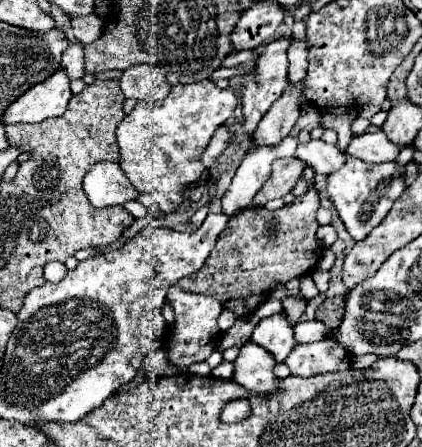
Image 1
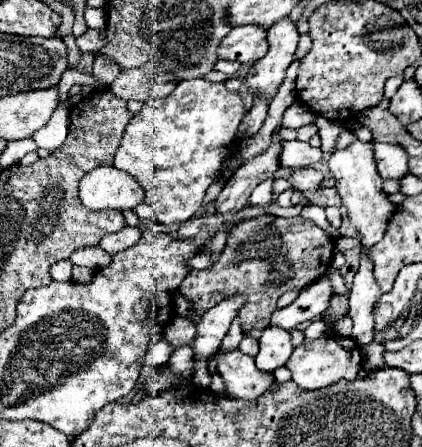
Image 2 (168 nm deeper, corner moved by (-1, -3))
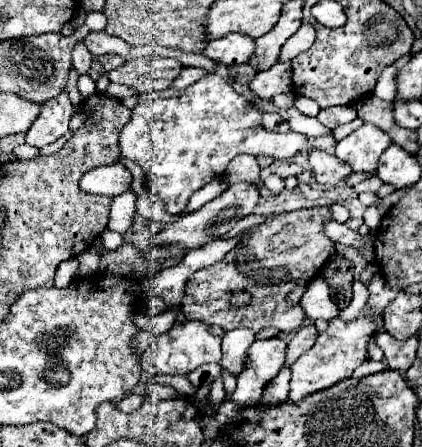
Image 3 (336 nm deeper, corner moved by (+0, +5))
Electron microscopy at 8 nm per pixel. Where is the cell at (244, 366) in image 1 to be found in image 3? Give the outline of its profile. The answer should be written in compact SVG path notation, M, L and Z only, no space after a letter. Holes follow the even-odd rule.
M183 322L183 324L173 324L171 330L167 330L165 334L157 336L153 342L153 364L157 368L159 374L171 374L171 376L187 376L189 372L193 372L195 368L209 364L209 362L219 362L221 358L221 338L213 336L209 332L207 324L199 324L199 322Z

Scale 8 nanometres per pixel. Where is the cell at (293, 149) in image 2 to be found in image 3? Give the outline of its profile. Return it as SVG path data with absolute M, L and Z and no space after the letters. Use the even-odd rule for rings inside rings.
M205 76L171 98L139 100L119 138L121 156L143 166L147 189L155 190L169 214L181 214L189 198L215 176L221 178L235 156L265 154L287 160L307 144L307 138L297 132L267 132L259 118L261 114L225 78Z

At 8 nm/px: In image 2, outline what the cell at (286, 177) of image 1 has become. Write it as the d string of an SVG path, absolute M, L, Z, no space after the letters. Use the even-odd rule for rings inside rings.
M296 168L290 172L288 176L288 182L294 190L298 190L300 194L306 194L306 192L316 192L320 188L320 182L324 180L324 176L320 172L316 172L314 168Z

